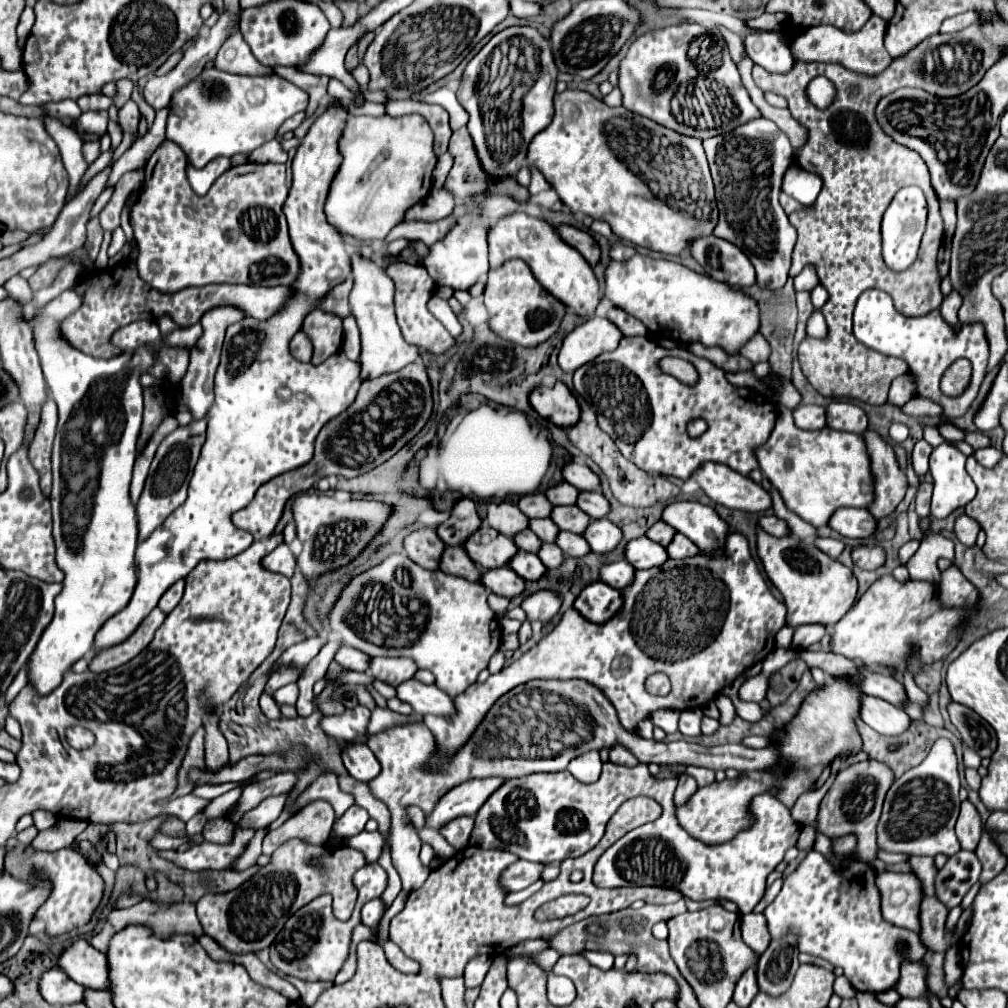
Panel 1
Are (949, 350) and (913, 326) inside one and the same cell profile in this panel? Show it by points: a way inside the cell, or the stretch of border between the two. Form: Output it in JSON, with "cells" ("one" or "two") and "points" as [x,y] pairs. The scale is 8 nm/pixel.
{"cells":"one","points":[[914,335]]}

